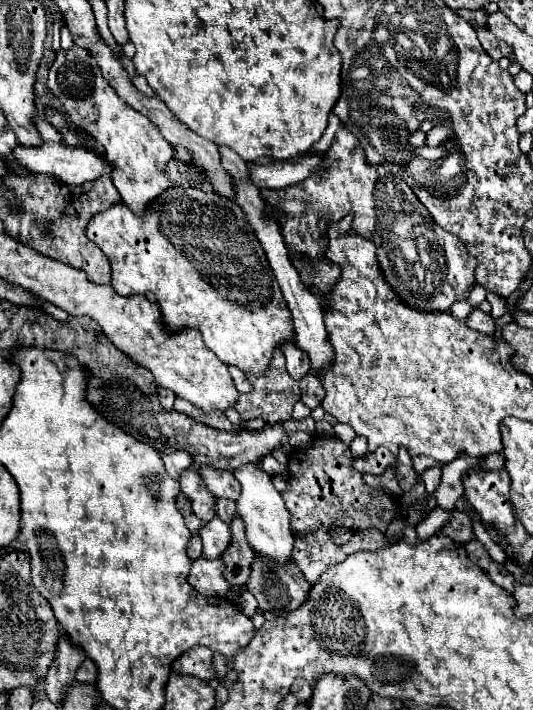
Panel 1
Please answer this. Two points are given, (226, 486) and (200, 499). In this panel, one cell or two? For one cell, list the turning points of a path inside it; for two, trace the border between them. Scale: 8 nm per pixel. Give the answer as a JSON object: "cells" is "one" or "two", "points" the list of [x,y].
{"cells":"two","points":[[197,468],[209,492],[214,494],[215,497]]}

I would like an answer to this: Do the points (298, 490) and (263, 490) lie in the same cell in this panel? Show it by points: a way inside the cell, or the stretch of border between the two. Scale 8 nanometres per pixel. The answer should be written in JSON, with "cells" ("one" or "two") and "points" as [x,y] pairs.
{"cells":"two","points":[[282,493],[285,506],[287,507],[287,510],[290,514],[290,525],[292,533],[294,534]]}

